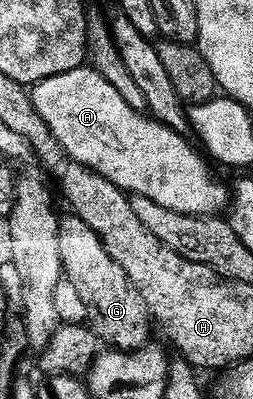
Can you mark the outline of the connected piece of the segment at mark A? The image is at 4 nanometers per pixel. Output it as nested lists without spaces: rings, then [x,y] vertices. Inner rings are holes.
[[[83,65],[71,72],[60,73],[59,76],[35,83],[30,91],[30,99],[34,102],[36,113],[40,113],[44,125],[48,125],[48,129],[70,154],[70,158],[100,173],[121,191],[140,199],[156,201],[156,205],[164,209],[172,209],[185,215],[214,217],[227,210],[232,199],[231,192],[210,172],[211,164],[203,158],[199,148],[193,142],[190,144],[185,134],[168,129],[157,119],[132,109],[128,101],[124,101],[124,97],[120,97],[120,93],[116,93],[116,89],[112,89],[112,85],[108,85],[108,81],[104,81],[104,77],[100,77],[100,73],[96,73],[93,67]]]

